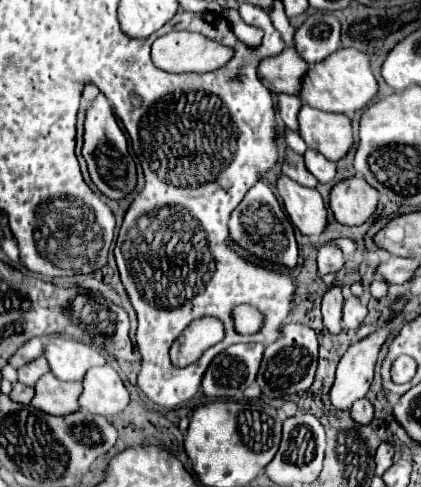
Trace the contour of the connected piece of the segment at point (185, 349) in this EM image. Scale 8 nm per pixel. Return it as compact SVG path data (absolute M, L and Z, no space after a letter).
M212 316L198 318L173 343L170 349L171 361L174 366L188 366L222 338L224 338L224 326L218 318Z

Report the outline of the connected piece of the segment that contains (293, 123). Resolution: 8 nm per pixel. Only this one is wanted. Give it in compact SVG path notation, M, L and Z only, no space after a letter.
M278 94L278 112L284 120L284 124L290 128L290 130L298 130L298 110L302 106L302 100L300 96L288 96L288 94Z

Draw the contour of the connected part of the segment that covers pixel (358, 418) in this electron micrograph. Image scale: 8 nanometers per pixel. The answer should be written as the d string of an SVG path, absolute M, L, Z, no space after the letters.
M362 398L362 400L354 402L354 406L350 410L350 416L354 418L356 424L362 424L364 426L364 424L370 424L370 420L374 416L374 408L372 408L372 404L366 398Z

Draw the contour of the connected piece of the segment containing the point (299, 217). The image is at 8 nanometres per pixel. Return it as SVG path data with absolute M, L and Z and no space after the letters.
M286 174L278 176L276 188L292 224L304 236L320 236L326 228L328 212L318 190L300 186L298 182L292 182L292 178L288 178Z

